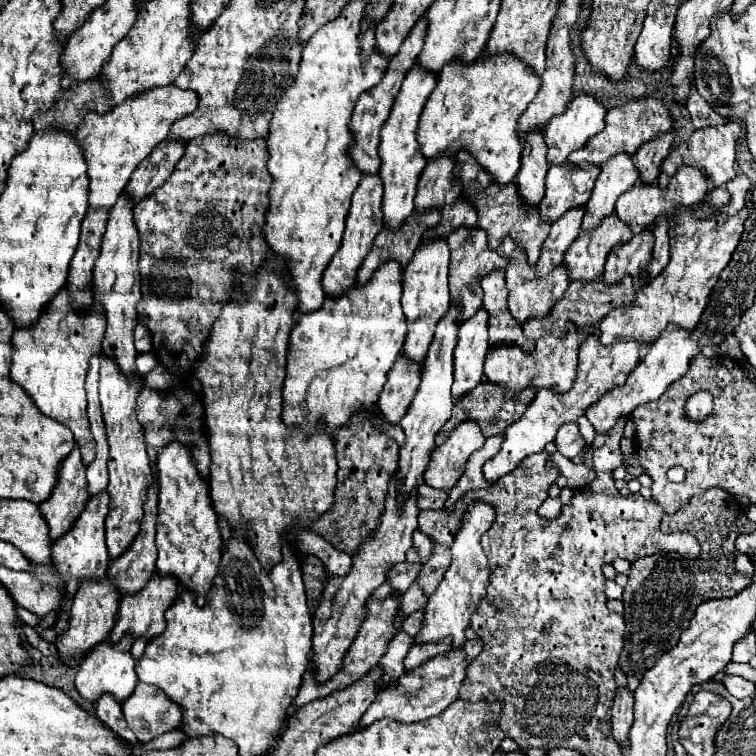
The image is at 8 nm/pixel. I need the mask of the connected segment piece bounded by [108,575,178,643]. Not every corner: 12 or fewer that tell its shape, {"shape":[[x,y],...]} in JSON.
{"shape":[[154,575],[140,593],[120,599],[110,643],[124,635],[152,641],[178,583]]}

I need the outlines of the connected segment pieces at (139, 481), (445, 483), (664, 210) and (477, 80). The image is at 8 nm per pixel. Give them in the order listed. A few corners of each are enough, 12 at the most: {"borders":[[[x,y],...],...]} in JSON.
{"borders":[[[100,355],[110,445],[106,545],[120,557],[138,535],[152,485],[136,419],[142,379]],[[474,421],[458,425],[432,453],[426,485],[452,489],[484,437]],[[680,167],[672,185],[638,183],[616,201],[616,215],[642,233],[708,195],[706,175]],[[510,53],[444,65],[422,157],[468,151],[514,183],[540,77]]]}

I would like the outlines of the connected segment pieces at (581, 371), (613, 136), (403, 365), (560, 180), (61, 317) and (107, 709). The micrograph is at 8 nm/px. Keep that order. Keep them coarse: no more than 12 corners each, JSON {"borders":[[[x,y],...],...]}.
{"borders":[[[586,335],[568,393],[540,389],[484,463],[494,485],[624,385],[638,341]],[[660,93],[610,109],[568,163],[602,165],[672,129]],[[400,355],[378,411],[398,425],[420,385],[420,365]],[[550,165],[538,213],[546,223],[584,207],[574,191],[570,165]],[[62,287],[12,335],[10,379],[72,429],[86,467],[96,445],[84,379],[104,313],[80,317]],[[100,697],[96,717],[122,741],[136,743],[122,717],[120,703]]]}

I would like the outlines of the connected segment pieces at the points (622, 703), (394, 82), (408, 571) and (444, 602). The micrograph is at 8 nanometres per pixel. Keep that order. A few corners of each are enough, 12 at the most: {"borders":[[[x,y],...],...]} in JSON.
{"borders":[[[618,689],[612,705],[612,733],[626,749],[634,721],[632,693]],[[426,21],[412,27],[390,69],[358,97],[348,155],[360,173],[378,173],[380,129],[408,69]],[[394,565],[388,573],[392,591],[402,595],[420,573],[420,565]],[[472,501],[452,563],[424,607],[416,643],[466,641],[486,595],[490,565],[480,537],[494,505]]]}

